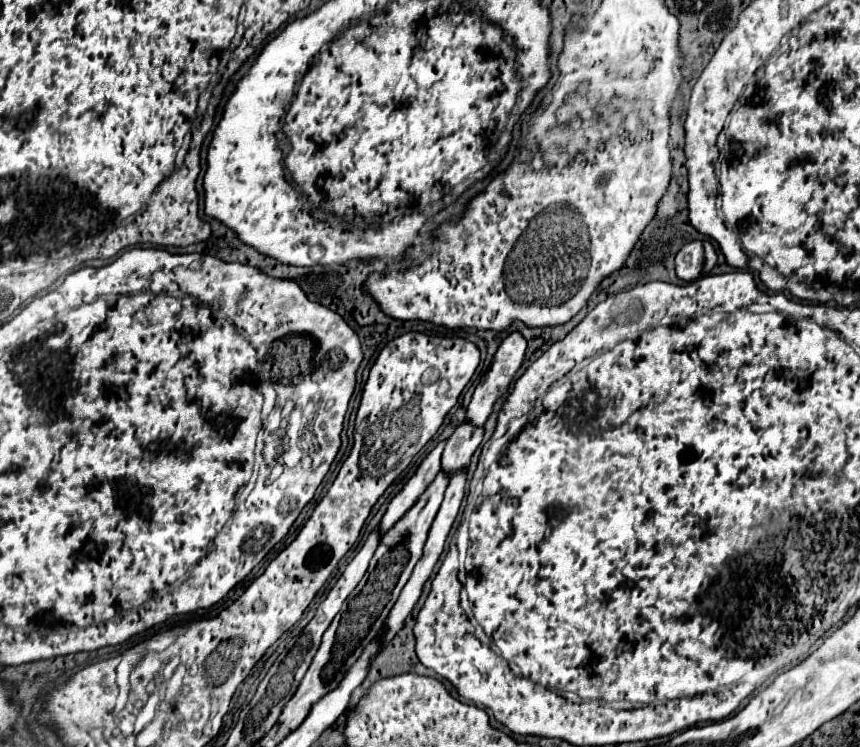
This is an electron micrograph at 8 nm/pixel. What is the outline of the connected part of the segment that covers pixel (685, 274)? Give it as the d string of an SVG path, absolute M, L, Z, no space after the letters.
M694 240L680 248L676 254L676 276L684 282L694 282L708 274L716 264L716 250L710 242Z

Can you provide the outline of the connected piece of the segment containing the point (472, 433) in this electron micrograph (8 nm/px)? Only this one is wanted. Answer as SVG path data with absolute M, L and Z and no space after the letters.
M460 424L454 434L446 440L444 452L442 452L442 472L452 478L460 470L466 470L470 464L470 458L478 444L482 442L482 428L474 428L472 424Z

